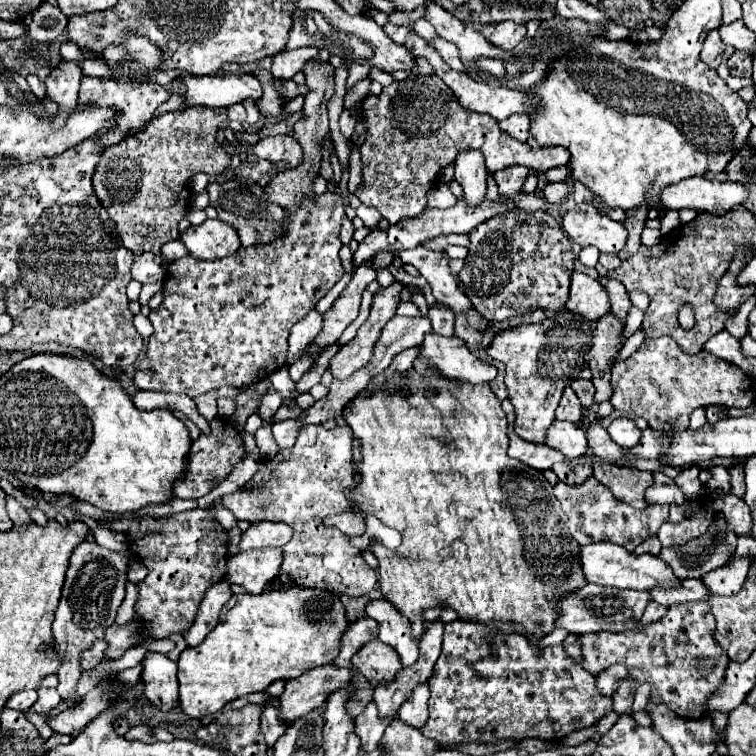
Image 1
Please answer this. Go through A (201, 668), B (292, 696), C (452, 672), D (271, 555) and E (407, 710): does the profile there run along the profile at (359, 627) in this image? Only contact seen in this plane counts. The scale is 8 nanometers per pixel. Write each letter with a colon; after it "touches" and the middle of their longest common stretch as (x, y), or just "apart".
A: touches (338, 644)
B: touches (340, 666)
C: apart
D: apart
E: apart

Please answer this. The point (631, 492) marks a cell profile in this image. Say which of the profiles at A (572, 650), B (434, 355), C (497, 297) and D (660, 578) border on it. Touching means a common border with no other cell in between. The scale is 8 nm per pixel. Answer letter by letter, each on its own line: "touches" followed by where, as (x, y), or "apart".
A: apart
B: apart
C: apart
D: apart

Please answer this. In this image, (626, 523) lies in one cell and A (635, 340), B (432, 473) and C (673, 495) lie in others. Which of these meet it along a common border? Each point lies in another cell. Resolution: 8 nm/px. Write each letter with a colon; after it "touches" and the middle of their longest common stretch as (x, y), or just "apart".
A: apart
B: touches (565, 515)
C: touches (658, 504)

